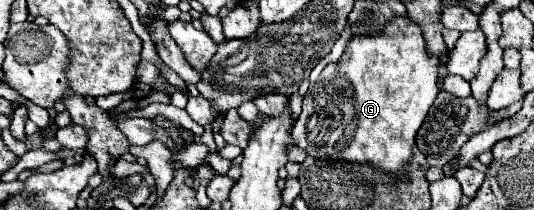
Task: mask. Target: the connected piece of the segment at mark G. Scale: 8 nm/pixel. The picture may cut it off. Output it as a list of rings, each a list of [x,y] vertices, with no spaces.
[[[409,18],[391,20],[391,24],[377,36],[355,36],[343,56],[335,64],[329,64],[319,80],[309,86],[303,98],[303,112],[291,132],[295,144],[305,150],[307,156],[343,160],[349,164],[371,164],[395,178],[395,174],[409,164],[417,130],[439,94],[437,66],[439,60],[427,56],[423,34]]]

